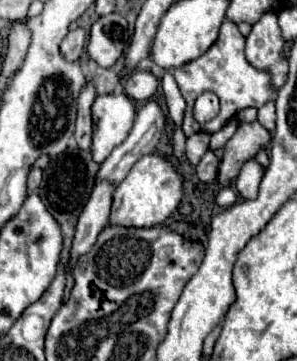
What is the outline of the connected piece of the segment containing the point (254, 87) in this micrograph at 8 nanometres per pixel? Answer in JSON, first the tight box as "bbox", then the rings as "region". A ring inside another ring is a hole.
{"bbox":[173,20,277,138],"region":[[[231,20],[223,22],[219,38],[213,42],[213,46],[203,56],[199,56],[199,58],[195,58],[195,60],[191,60],[191,62],[175,68],[173,76],[175,76],[175,82],[177,82],[179,90],[181,90],[181,96],[187,102],[185,116],[183,116],[183,122],[181,122],[181,130],[183,130],[183,134],[187,138],[193,136],[193,134],[197,134],[197,132],[213,134],[213,132],[221,130],[241,110],[245,110],[245,108],[261,108],[263,104],[273,102],[277,98],[277,88],[273,86],[271,72],[269,70],[253,68],[249,64],[249,60],[245,58],[245,36],[239,32],[237,24],[231,22]],[[203,92],[217,94],[217,98],[221,102],[221,110],[219,110],[219,114],[211,122],[199,124],[193,118],[191,112],[193,112],[195,98],[199,94],[203,94]]]}

